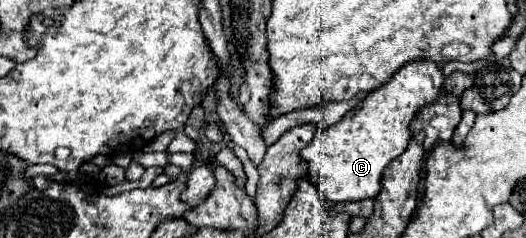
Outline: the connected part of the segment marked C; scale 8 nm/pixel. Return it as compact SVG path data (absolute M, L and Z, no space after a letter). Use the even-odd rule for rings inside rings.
M430 60L408 62L392 76L392 80L386 86L382 86L376 92L370 92L354 110L346 112L346 116L338 124L318 130L316 140L312 140L304 150L300 150L300 158L308 162L309 180L318 186L322 198L330 202L356 202L356 200L374 198L380 192L382 170L406 150L411 140L412 135L408 127L412 118L424 104L438 98L442 90L442 82L444 82L444 74L434 62Z

